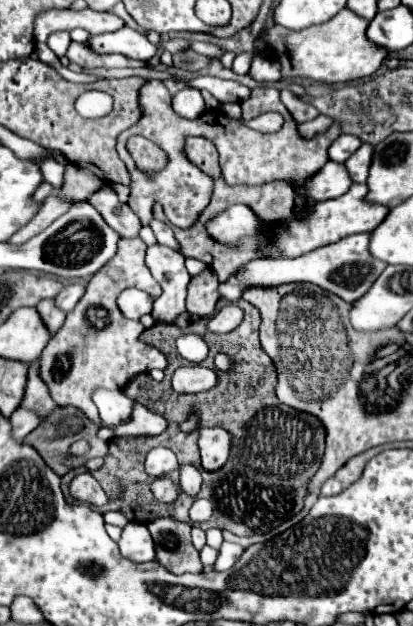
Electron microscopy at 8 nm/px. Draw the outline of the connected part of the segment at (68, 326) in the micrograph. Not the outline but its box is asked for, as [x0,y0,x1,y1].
[40,239,168,427]

